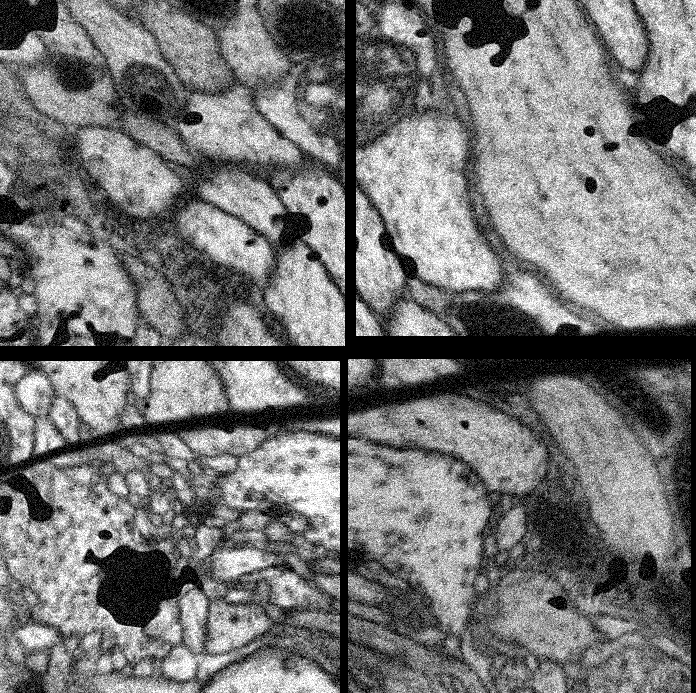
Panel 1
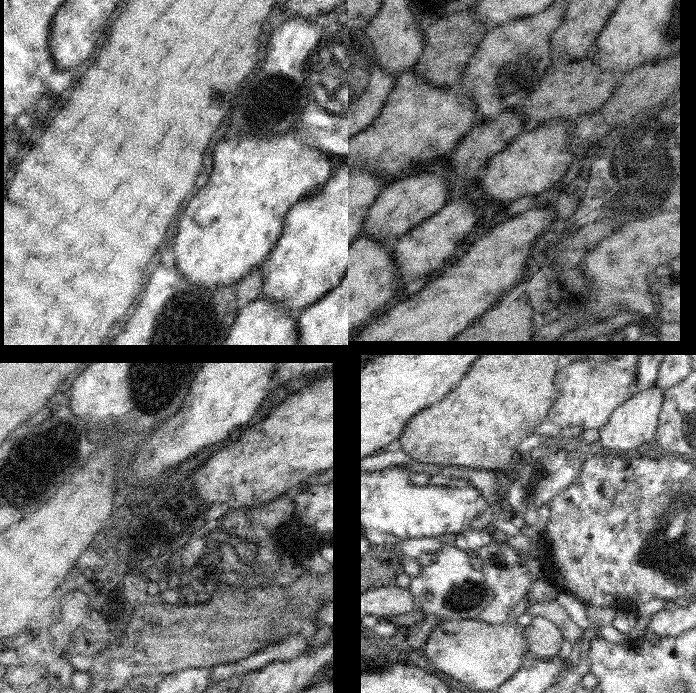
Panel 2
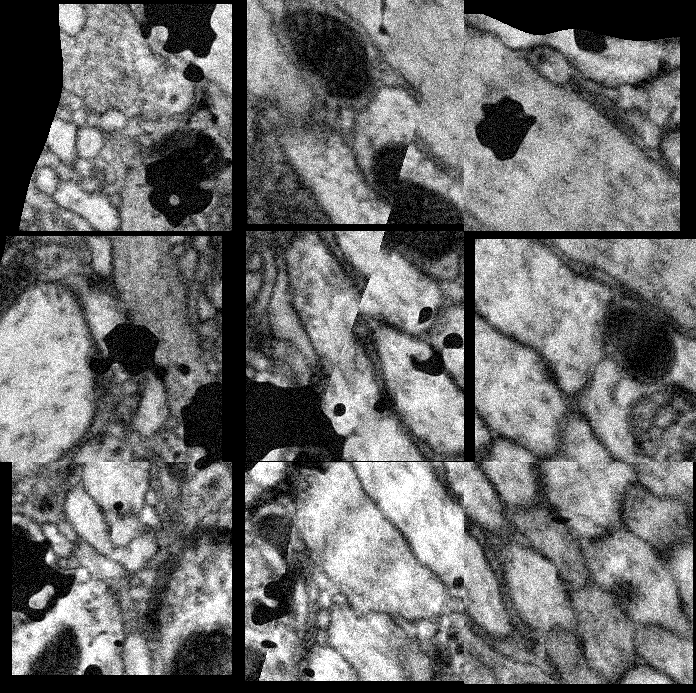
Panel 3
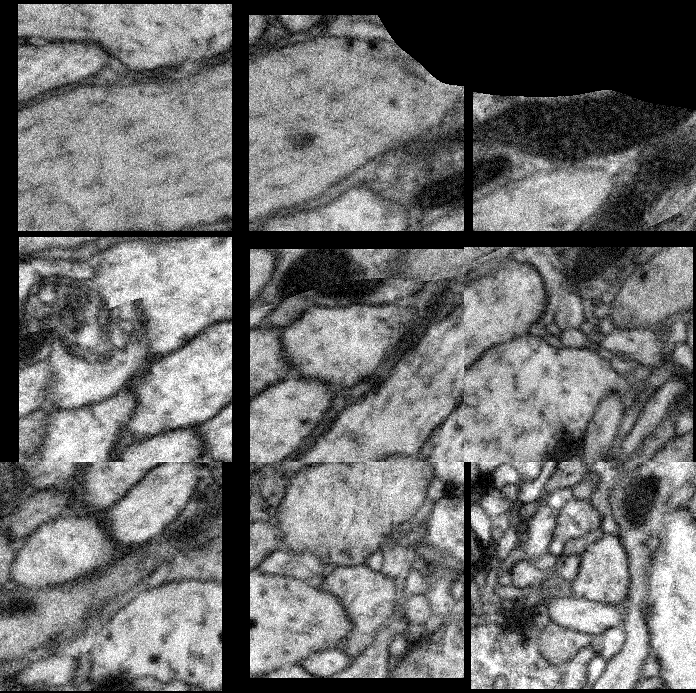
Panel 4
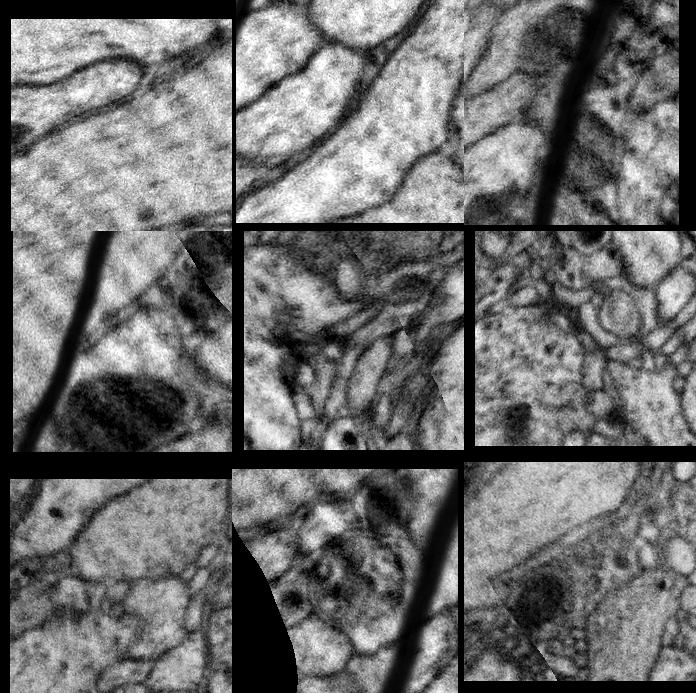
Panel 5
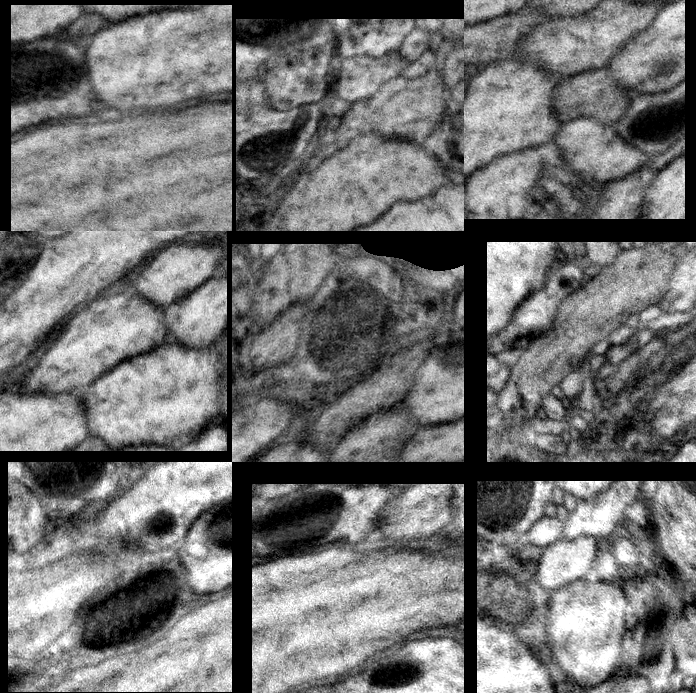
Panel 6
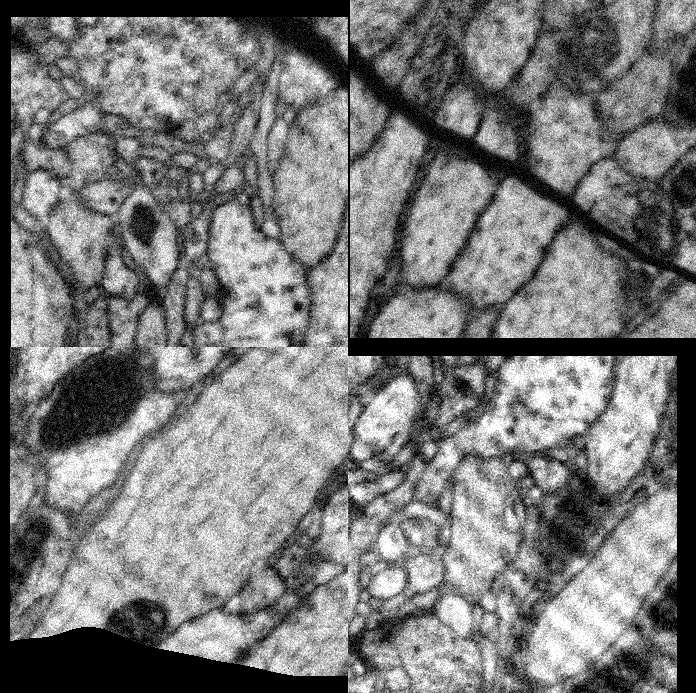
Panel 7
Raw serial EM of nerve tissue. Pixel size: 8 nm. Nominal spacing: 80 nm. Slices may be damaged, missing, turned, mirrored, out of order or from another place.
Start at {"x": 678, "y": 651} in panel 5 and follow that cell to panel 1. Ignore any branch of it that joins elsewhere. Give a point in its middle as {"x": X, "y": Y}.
{"x": 424, "y": 517}

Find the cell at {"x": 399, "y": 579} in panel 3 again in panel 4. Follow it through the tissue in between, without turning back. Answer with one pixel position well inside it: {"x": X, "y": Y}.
{"x": 341, "y": 510}

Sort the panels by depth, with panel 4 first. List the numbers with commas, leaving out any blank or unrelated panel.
4, 1, 7, 5, 2, 3, 6

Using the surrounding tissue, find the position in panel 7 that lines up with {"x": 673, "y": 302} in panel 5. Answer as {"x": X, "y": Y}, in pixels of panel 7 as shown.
{"x": 40, "y": 181}

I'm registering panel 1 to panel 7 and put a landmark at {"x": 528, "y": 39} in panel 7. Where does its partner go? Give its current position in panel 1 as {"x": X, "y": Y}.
{"x": 143, "y": 155}

